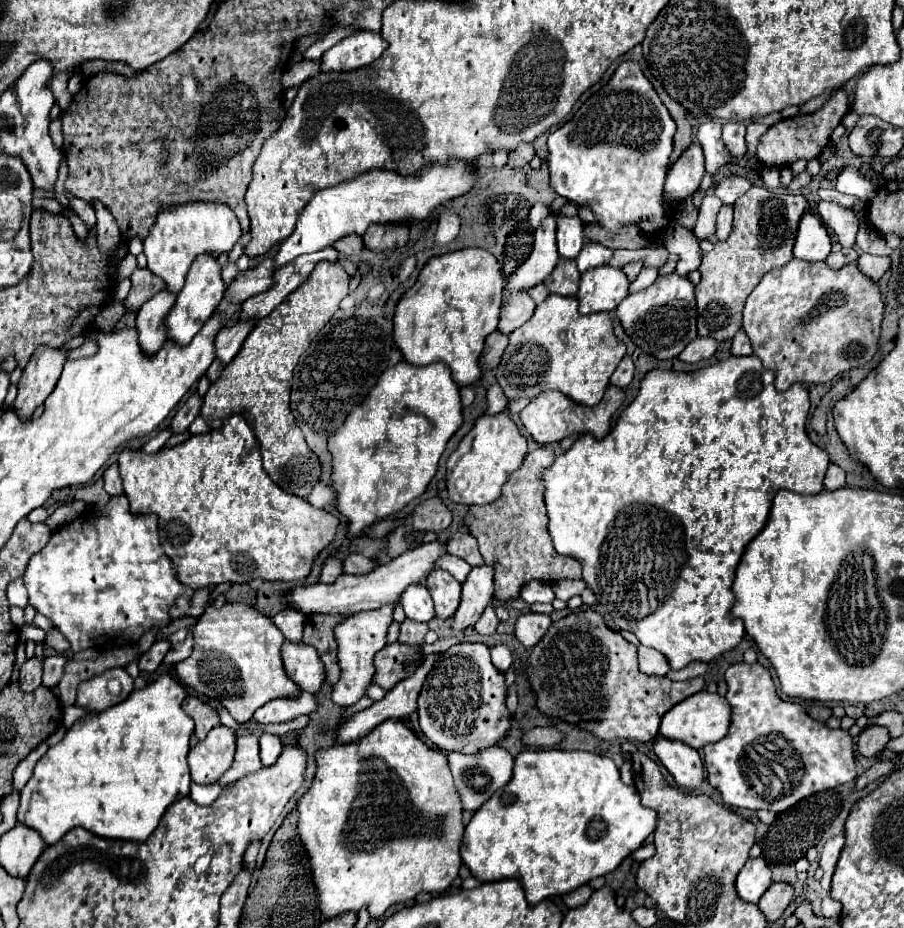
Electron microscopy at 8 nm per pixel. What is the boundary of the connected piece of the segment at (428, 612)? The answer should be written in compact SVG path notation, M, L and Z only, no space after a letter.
M413 584L401 594L401 606L407 614L407 618L417 622L429 622L433 614L433 600L429 596L429 590L425 586Z

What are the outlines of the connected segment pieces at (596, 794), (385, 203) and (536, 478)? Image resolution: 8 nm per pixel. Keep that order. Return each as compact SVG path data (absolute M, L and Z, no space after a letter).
M523 750L517 758L515 758L515 766L513 766L513 778L509 780L507 786L503 786L501 790L497 790L471 818L471 822L467 824L465 828L465 836L463 836L463 846L461 846L461 858L463 862L471 868L473 876L481 882L495 882L495 880L519 880L523 884L523 890L525 890L525 896L527 896L527 902L529 904L537 904L539 900L543 898L549 898L549 896L561 896L561 894L567 894L567 892L573 892L575 888L591 882L593 878L599 878L599 876L605 876L609 872L613 872L619 862L623 858L627 858L633 850L637 850L657 828L657 812L653 812L651 808L645 808L639 800L639 794L633 786L625 786L619 778L619 770L617 766L613 764L611 758L605 758L605 756L599 756L599 754L593 754L593 752L581 752L581 750L573 750L573 752L567 752L567 750Z
M427 164L427 168L419 170L411 176L401 176L397 172L387 170L371 170L359 174L347 182L341 182L331 188L315 190L305 208L297 218L297 226L293 234L281 242L279 252L275 256L275 268L285 266L297 256L311 254L333 246L339 238L347 234L363 236L369 224L379 222L407 222L407 220L425 220L437 206L443 202L461 196L475 184L471 180L473 164Z
M539 446L535 452L529 452L519 472L515 472L515 476L505 484L501 498L485 506L471 506L463 518L469 534L479 544L483 560L495 568L497 600L519 598L521 588L531 580L557 582L563 578L581 578L581 564L575 558L557 554L549 534L549 516L543 496L545 484L541 474L553 464L553 460L555 454L549 446Z

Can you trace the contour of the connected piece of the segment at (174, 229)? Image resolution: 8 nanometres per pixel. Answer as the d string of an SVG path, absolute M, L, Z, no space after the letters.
M187 202L177 204L171 208L163 208L159 212L149 236L143 240L147 268L161 276L167 288L177 294L185 284L185 276L189 272L191 262L197 254L213 254L219 256L221 252L229 252L233 244L241 236L239 220L235 218L233 210L221 202Z

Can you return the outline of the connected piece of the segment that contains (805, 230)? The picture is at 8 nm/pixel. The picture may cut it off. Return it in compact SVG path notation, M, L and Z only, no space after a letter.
M805 212L799 222L793 256L809 262L821 262L831 252L831 236L819 216Z

